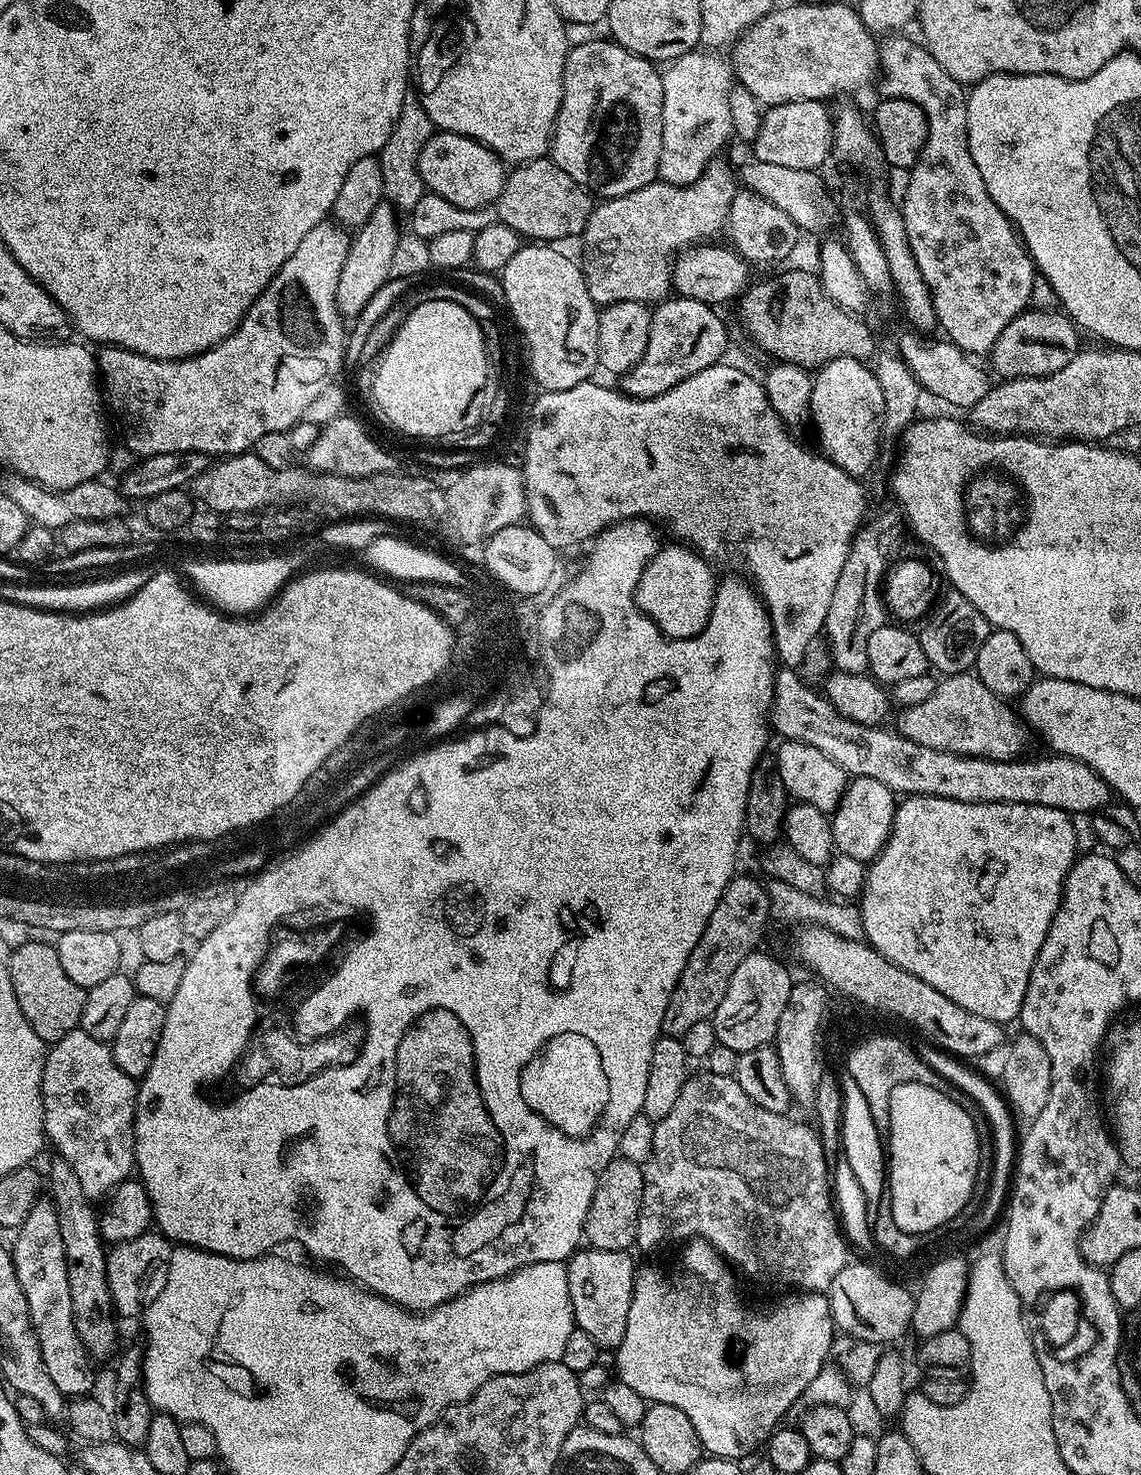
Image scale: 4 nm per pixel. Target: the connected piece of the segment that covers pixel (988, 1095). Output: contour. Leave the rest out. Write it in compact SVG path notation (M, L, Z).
M938 1051L927 1055L927 1063L933 1072L942 1075L952 1085L958 1086L960 1092L969 1094L970 1098L974 1098L974 1102L978 1103L979 1108L987 1116L987 1122L990 1123L993 1160L992 1170L989 1173L988 1192L983 1207L968 1222L966 1227L967 1233L980 1234L993 1224L999 1212L1001 1215L1008 1198L1016 1157L1016 1137L1014 1138L1014 1122L1012 1120L1014 1114L1007 1099L999 1092L999 1089L997 1087L995 1089L986 1079L964 1066L963 1061L952 1057L945 1051Z

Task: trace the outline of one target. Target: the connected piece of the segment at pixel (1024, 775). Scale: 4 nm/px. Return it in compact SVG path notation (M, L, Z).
M783 666L776 669L776 681L772 687L772 711L770 713L770 728L784 740L801 740L826 754L826 758L834 758L838 766L842 766L849 777L861 776L874 778L882 782L895 794L904 796L937 796L950 798L958 802L971 804L1037 804L1038 806L1054 806L1069 814L1085 812L1091 814L1097 808L1103 808L1110 800L1110 789L1097 772L1086 766L1073 756L1047 754L1041 760L987 760L981 756L959 756L953 752L930 750L930 746L918 746L910 738L900 735L899 731L887 732L887 727L875 724L859 724L834 710L828 697L816 692L802 679L801 673L794 668Z

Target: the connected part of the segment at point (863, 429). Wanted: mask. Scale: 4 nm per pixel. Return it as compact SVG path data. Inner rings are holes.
M834 358L815 373L810 406L823 455L846 474L864 478L875 466L882 445L883 398L875 371L863 360Z

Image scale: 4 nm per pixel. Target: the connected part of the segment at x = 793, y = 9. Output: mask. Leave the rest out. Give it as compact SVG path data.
M788 4L785 8L773 7L757 24L744 29L731 48L730 63L735 79L750 90L761 106L803 100L828 102L831 96L866 87L872 79L877 79L880 72L877 37L868 31L859 11L848 4Z

